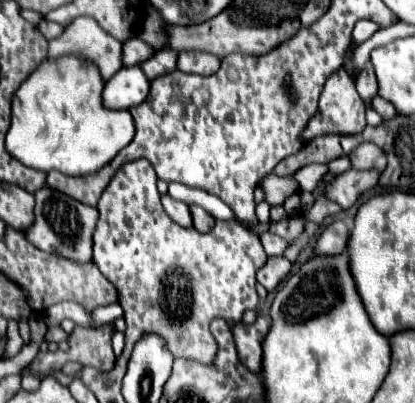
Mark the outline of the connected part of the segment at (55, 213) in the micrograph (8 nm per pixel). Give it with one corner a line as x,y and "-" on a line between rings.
45,186
35,192
35,222
25,230
25,238
43,252
57,252
61,256
87,262
91,258
93,232
97,220
99,220
97,208
81,204
79,200
73,200
67,194

